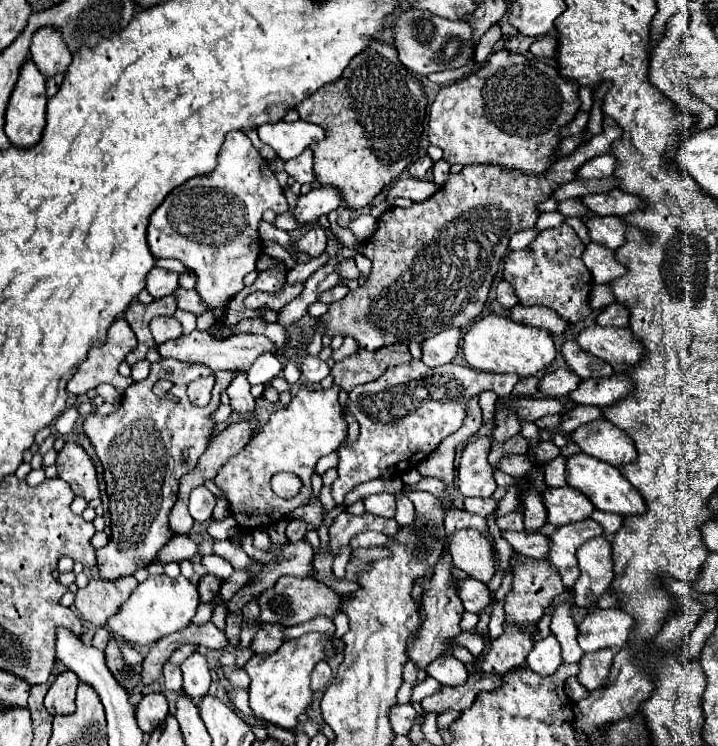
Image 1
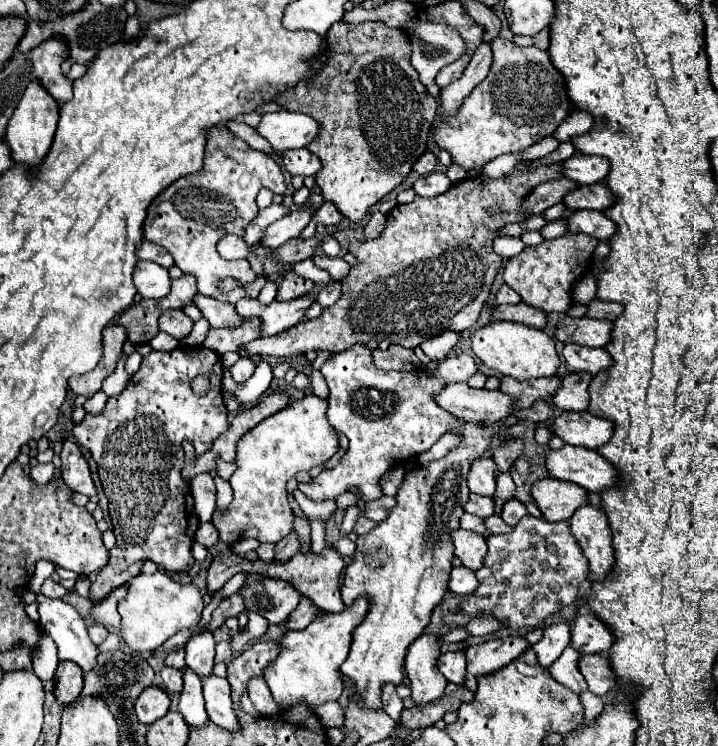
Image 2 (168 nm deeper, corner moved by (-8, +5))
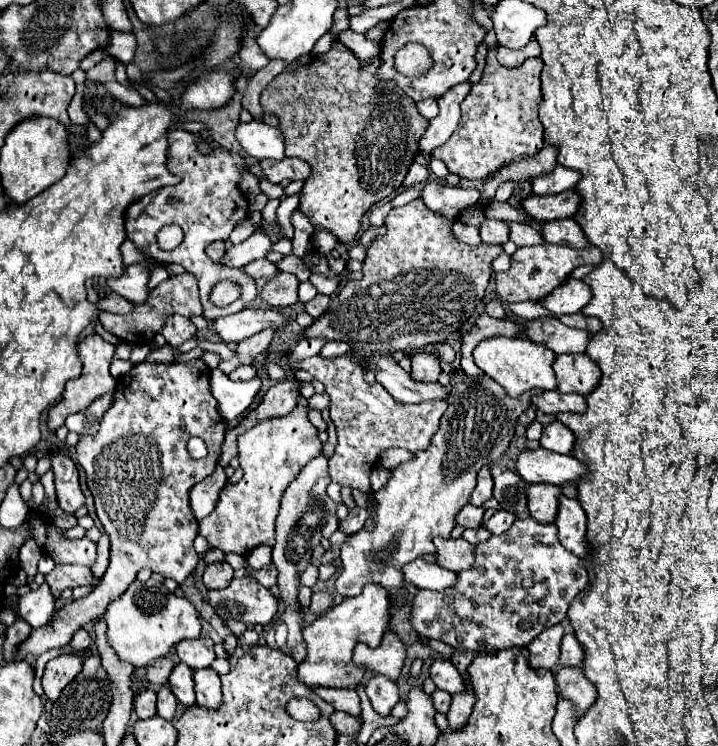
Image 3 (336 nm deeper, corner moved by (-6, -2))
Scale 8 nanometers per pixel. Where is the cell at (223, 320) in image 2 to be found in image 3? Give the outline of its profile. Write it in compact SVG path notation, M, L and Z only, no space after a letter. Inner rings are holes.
M245 308L237 314L229 314L223 318L213 320L213 330L217 336L225 342L241 342L245 338L251 338L253 334L265 330L265 328L283 328L287 324L287 318L279 314L277 310L251 310Z

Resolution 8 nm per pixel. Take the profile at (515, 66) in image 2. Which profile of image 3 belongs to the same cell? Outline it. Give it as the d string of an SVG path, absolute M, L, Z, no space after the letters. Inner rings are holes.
M491 48L481 80L461 104L461 120L453 138L435 148L431 156L443 160L451 174L477 180L487 178L519 158L537 154L545 146L543 126L539 122L541 68L541 58L529 58L517 68L505 68L497 60L497 48Z

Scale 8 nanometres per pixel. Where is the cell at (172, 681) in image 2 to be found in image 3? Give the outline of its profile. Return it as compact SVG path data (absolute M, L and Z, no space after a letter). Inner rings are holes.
M161 686L161 690L157 692L159 700L157 700L157 716L165 718L165 720L173 720L175 716L175 708L177 708L177 698L173 696L173 692L169 690L169 686Z

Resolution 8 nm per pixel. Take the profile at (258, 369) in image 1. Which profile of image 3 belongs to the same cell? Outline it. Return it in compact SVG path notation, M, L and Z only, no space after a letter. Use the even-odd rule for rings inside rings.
M219 368L211 370L211 392L219 402L219 412L225 420L233 420L243 414L255 400L261 388L261 378L255 376L247 382L233 382Z

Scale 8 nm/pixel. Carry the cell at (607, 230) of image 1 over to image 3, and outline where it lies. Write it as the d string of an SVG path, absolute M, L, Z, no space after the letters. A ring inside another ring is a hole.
M551 220L543 224L543 238L551 244L563 244L571 248L585 248L589 246L589 240L583 232L583 228L573 220Z

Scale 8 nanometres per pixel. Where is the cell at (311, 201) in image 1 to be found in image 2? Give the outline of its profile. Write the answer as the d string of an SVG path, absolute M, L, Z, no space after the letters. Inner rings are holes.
M313 193L313 195L309 197L309 201L307 201L301 209L295 209L293 213L285 215L283 219L271 223L271 225L267 227L267 231L265 231L265 235L263 235L263 239L261 239L259 243L265 245L265 247L275 249L275 247L281 247L287 239L299 237L299 233L301 233L301 231L305 229L305 225L311 221L311 211L309 211L309 207L311 207L311 205L321 207L323 203L325 203L323 197Z

